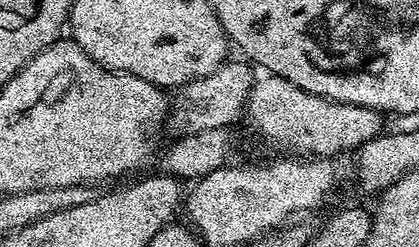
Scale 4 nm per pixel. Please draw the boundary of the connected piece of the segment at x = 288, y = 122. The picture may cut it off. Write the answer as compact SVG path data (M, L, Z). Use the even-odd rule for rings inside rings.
M271 74L261 75L255 81L248 95L246 116L252 119L257 134L280 151L277 153L291 153L296 158L339 156L361 148L382 132L382 116L375 109L315 96L286 82L286 78Z

